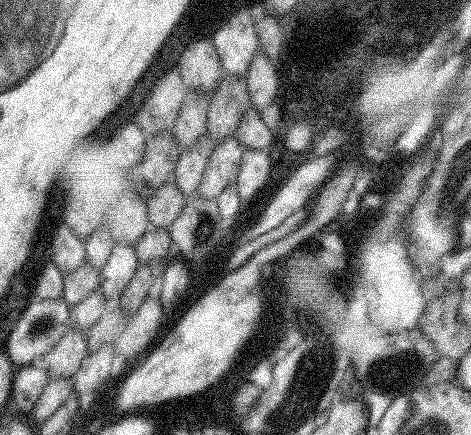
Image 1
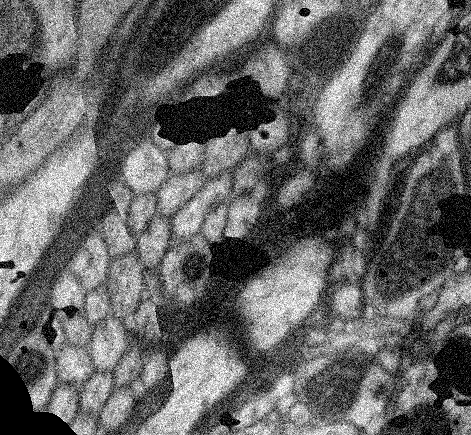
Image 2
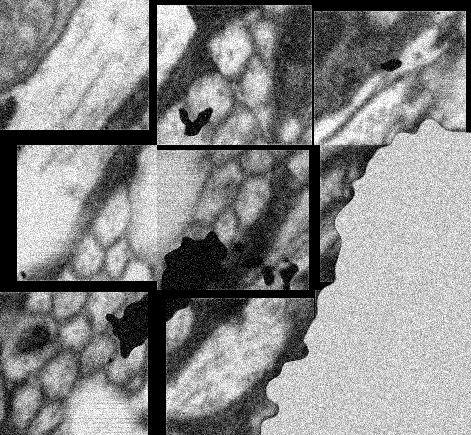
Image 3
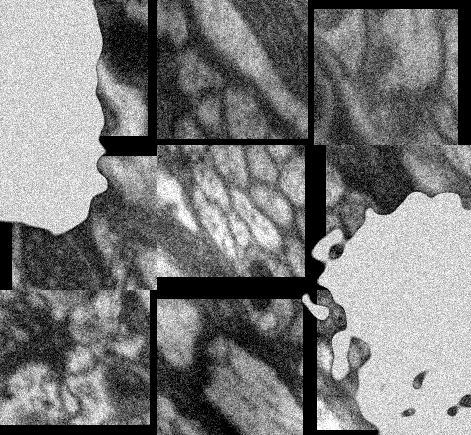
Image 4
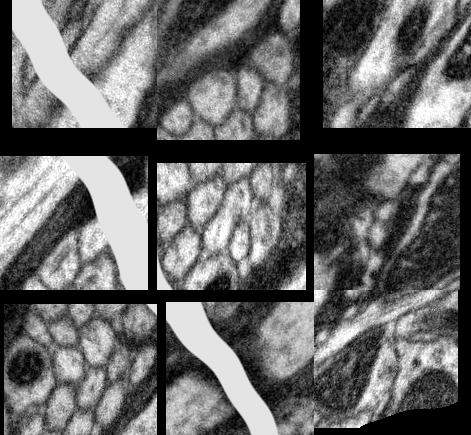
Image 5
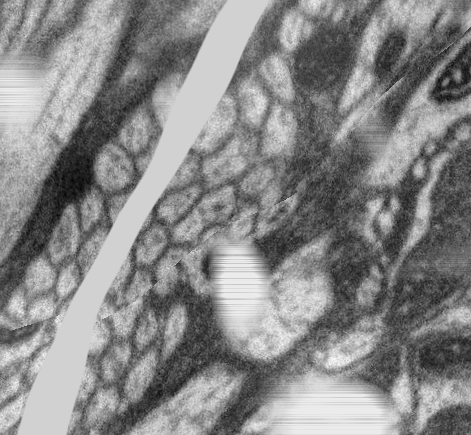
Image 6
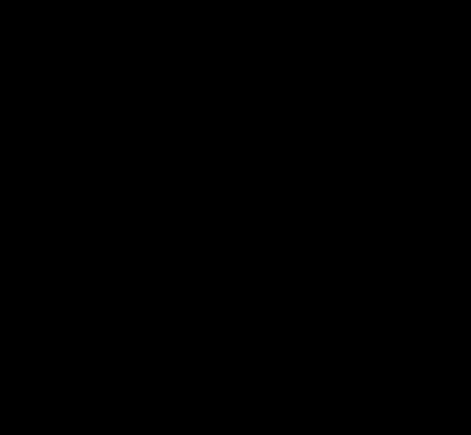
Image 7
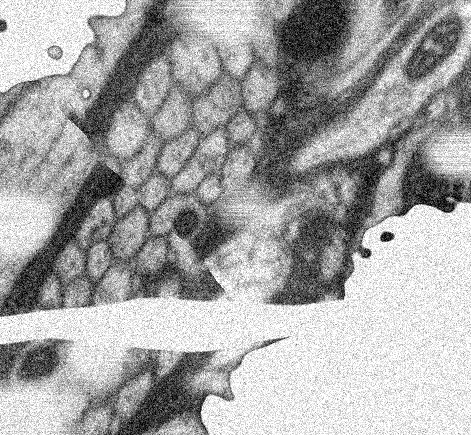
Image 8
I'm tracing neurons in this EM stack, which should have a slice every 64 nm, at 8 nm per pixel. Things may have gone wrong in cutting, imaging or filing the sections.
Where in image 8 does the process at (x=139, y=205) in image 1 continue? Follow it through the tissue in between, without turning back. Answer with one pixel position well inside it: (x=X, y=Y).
(x=129, y=234)

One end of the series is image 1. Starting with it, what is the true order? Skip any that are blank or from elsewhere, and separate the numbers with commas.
1, 3, 8, 6, 5, 2, 4

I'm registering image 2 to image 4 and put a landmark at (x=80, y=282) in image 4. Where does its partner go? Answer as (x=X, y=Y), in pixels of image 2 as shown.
(x=397, y=262)

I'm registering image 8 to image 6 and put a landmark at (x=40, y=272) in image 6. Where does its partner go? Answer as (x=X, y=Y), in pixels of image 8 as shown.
(x=70, y=265)

